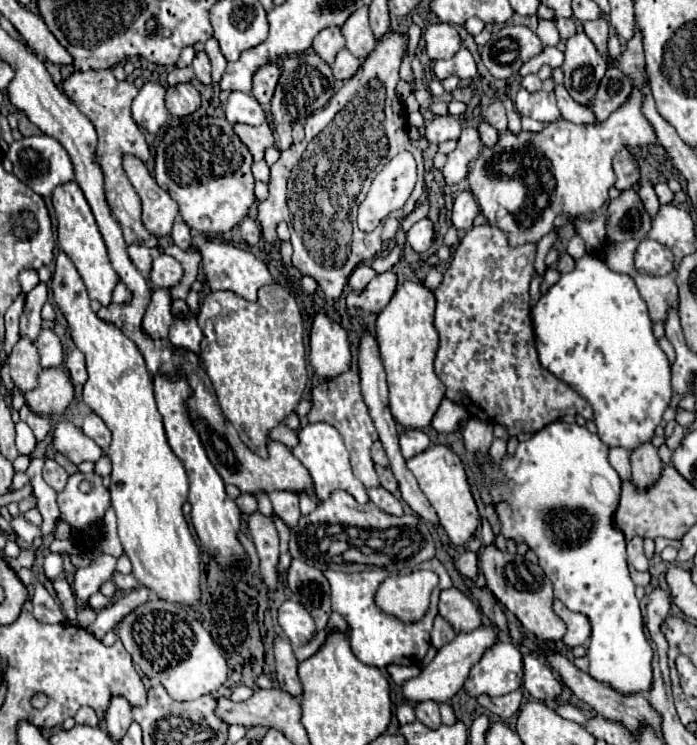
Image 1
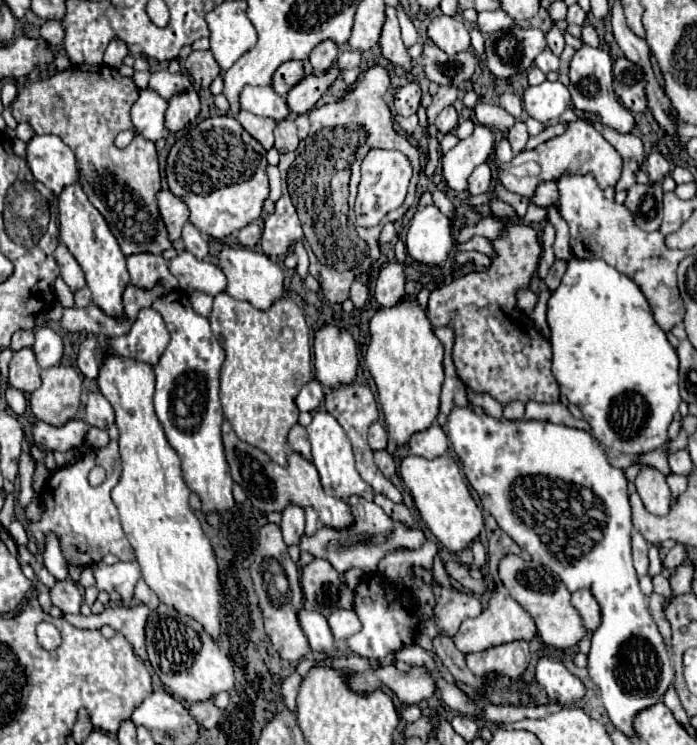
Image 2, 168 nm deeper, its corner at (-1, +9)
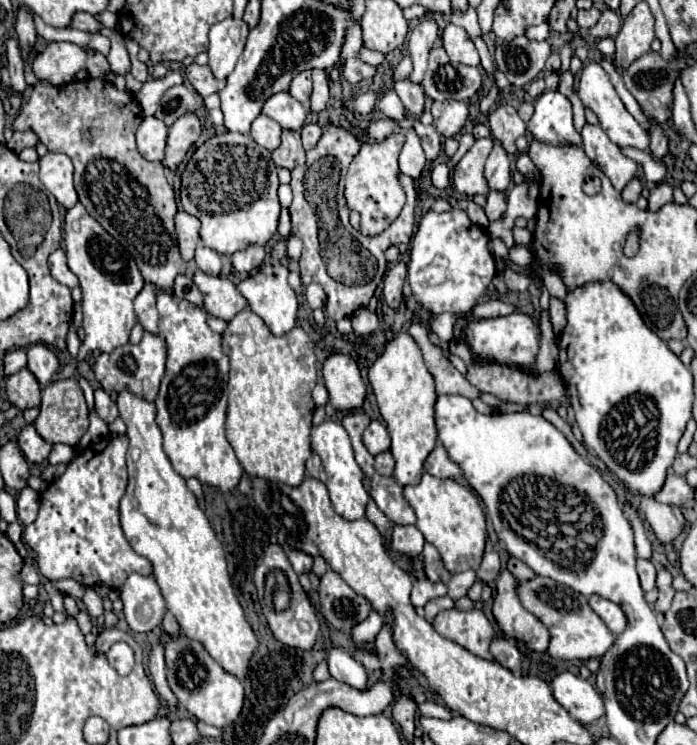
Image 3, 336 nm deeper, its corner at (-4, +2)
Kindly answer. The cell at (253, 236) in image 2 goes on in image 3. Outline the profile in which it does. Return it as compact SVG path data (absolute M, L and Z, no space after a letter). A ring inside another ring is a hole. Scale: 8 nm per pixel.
M250 245L248 249L232 255L232 267L234 267L238 273L250 275L252 271L256 271L256 269L262 265L264 255L266 255L266 251L264 251L262 247Z

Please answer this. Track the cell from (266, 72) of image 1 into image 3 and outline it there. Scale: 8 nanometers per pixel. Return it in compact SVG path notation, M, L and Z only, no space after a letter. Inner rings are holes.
M304 71L304 73L298 73L290 85L290 93L292 97L296 97L300 103L306 105L306 99L310 99L310 93L312 93L312 77L310 77L310 71Z

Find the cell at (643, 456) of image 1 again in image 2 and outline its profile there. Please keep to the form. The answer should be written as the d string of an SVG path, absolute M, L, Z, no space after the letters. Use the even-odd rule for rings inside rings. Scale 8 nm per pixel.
M643 466L641 472L635 478L637 492L643 500L643 506L659 516L665 516L671 506L671 490L665 482L665 476L653 468L653 466Z

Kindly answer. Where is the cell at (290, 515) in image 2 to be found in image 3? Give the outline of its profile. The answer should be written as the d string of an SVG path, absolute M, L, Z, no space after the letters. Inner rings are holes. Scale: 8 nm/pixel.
M290 551L288 553L288 559L290 559L290 563L292 563L292 567L294 567L294 571L298 573L298 575L302 575L302 573L310 573L310 569L312 569L312 559L310 557L304 557L304 553L296 553L296 551Z

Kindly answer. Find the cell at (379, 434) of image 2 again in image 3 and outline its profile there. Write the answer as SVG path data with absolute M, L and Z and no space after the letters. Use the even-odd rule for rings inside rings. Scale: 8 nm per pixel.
M372 421L366 431L364 431L364 445L366 449L372 453L372 455L378 455L382 451L388 451L390 449L390 435L388 435L388 429L382 421Z

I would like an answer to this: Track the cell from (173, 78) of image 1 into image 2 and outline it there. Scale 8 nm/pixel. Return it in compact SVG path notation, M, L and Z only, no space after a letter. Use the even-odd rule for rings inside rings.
M161 70L161 72L153 72L153 76L149 80L149 88L157 90L165 100L169 100L173 94L187 90L189 86L191 86L191 80L185 72L171 74L169 70Z

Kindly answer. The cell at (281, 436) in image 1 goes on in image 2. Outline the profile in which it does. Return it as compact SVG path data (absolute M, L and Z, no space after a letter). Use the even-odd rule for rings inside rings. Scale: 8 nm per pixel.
M299 424L291 426L291 430L287 434L287 444L289 444L291 450L309 458L309 440L307 440L307 432L305 432L303 426L299 426Z

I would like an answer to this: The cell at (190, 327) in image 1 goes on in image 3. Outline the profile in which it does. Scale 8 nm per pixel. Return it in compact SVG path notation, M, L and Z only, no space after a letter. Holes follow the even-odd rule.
M156 289L156 307L160 313L160 337L166 343L166 371L162 377L162 385L156 397L156 409L158 409L158 425L164 437L164 451L172 461L172 467L184 477L198 477L202 483L218 487L222 491L232 491L244 469L226 437L226 409L228 409L228 371L230 363L226 353L222 351L222 335L214 333L206 321L204 307L194 305L186 299L178 299L172 293L162 293L162 289Z

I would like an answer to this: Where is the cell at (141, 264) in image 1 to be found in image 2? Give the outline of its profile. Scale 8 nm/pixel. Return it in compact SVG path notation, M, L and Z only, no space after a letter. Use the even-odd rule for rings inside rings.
M151 252L129 254L127 270L131 274L131 282L139 288L153 288L159 282L167 290L179 288L179 282L177 282L177 278L173 278L173 274L169 274L163 256L157 256Z

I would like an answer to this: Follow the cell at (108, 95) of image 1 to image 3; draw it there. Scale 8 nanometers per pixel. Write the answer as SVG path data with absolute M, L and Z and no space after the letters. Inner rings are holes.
M40 81L14 127L32 127L48 151L66 153L72 159L74 187L86 211L136 257L148 283L172 291L176 275L186 273L174 231L178 207L164 177L164 165L146 161L136 149L134 131L142 123L140 115L138 101L108 81L72 81L62 87Z

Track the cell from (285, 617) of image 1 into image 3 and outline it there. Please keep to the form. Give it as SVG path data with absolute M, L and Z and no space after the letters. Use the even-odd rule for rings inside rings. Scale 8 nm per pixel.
M328 647L328 667L330 667L330 675L340 681L346 683L358 691L366 691L368 689L368 673L366 669L354 661L344 649L340 647Z

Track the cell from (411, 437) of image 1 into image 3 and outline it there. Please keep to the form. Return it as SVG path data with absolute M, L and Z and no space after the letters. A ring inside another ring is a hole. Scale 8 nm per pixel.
M440 443L428 455L424 469L426 469L426 473L430 473L438 479L458 479L460 477L460 467L448 459L448 453Z

